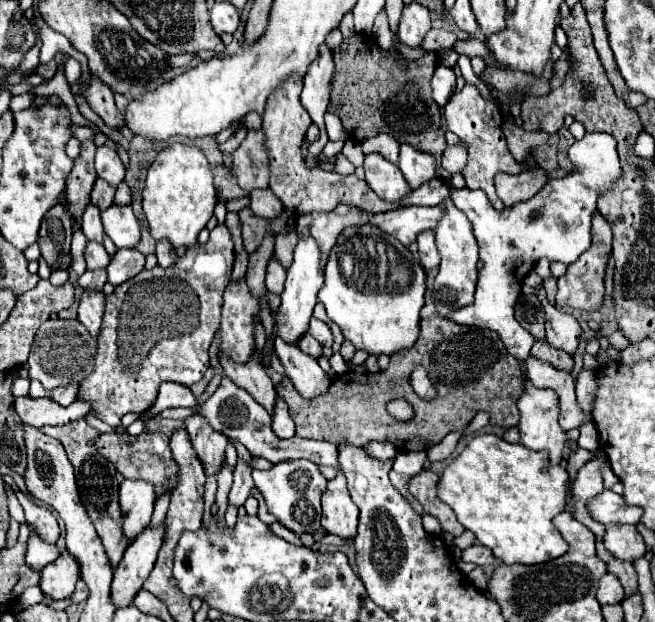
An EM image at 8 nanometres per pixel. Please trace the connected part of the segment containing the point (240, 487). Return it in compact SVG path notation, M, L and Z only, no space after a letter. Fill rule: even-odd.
M238 457L238 463L234 467L234 483L232 483L232 489L230 489L230 495L228 495L230 505L240 507L248 499L248 495L250 495L250 491L254 487L250 473L252 473L252 467Z

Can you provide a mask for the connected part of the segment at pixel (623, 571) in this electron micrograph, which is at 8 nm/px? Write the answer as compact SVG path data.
M596 539L596 553L598 553L598 557L608 565L608 571L614 573L614 575L620 579L620 583L622 583L626 595L632 595L632 593L638 589L634 563L618 561L610 551L606 551L606 547L604 547L604 543L602 543L600 539Z

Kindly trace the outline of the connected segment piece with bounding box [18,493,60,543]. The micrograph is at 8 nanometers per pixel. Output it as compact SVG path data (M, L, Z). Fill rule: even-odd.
M18 493L18 501L24 507L28 523L34 523L34 527L38 529L42 539L48 541L48 543L56 543L56 539L60 537L60 529L58 529L58 523L54 519L54 515L50 513L50 509L34 505L32 499L22 495L22 493Z

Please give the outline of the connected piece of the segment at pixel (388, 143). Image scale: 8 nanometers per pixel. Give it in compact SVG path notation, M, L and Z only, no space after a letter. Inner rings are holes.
M382 133L382 135L370 137L370 139L362 141L362 149L364 149L364 153L366 153L366 155L368 155L368 153L374 153L374 151L378 151L378 153L382 153L382 155L384 155L388 161L392 161L392 163L398 163L400 143L398 143L396 139L392 139L392 135L386 135L386 133Z

